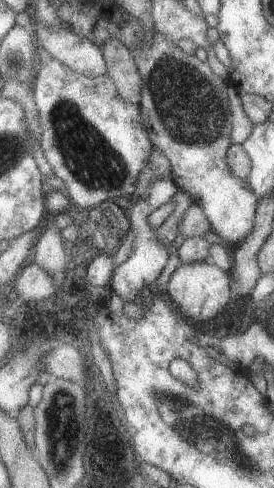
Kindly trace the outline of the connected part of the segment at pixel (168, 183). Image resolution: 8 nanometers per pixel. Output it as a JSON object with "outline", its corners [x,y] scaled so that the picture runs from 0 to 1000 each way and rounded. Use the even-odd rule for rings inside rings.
{"outline":[[[631,363],[577,367],[551,377],[547,385],[547,393],[533,404],[485,406],[456,416],[460,443],[474,453],[474,463],[482,463],[482,475],[496,480],[482,496],[482,516],[474,516],[471,529],[416,555],[401,582],[409,600],[431,602],[453,619],[474,617],[489,623],[518,619],[522,609],[511,602],[518,602],[526,590],[558,592],[569,574],[584,570],[584,561],[599,557],[599,549],[606,549],[606,541],[620,533],[620,508],[613,508],[613,502],[580,496],[566,469],[540,455],[540,443],[569,426],[620,416],[628,404],[657,389]]]}

